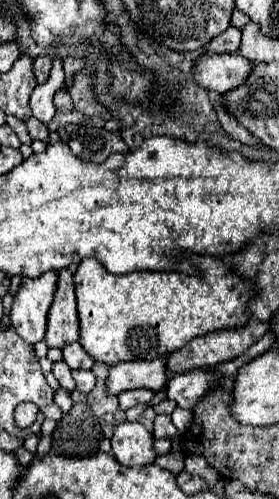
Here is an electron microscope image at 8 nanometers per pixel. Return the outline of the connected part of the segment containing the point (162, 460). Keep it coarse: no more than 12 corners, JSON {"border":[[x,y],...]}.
{"border":[[170,451],[154,459],[158,467],[178,475],[184,471],[184,455]]}

